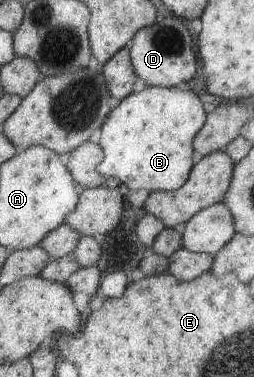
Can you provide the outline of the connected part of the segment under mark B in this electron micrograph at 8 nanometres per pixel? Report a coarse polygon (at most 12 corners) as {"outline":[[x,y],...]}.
{"outline":[[145,87],[109,111],[101,176],[177,190],[206,112],[180,87]]}

